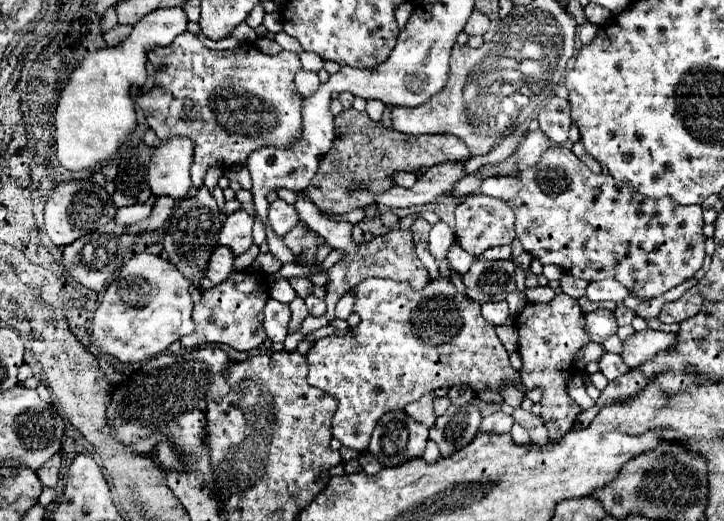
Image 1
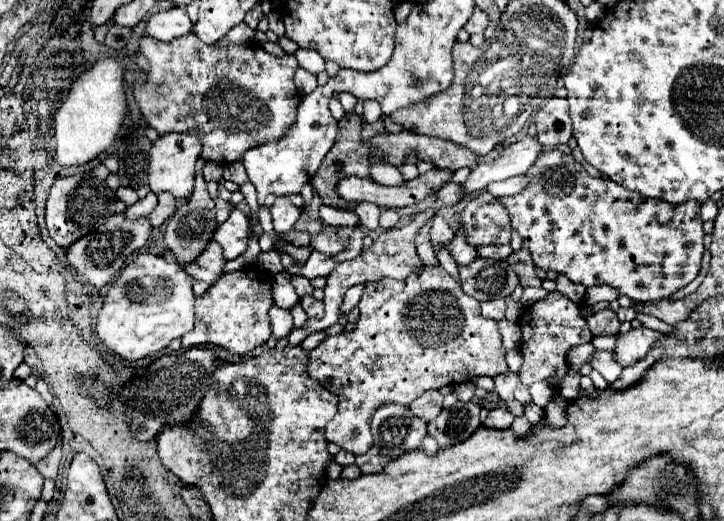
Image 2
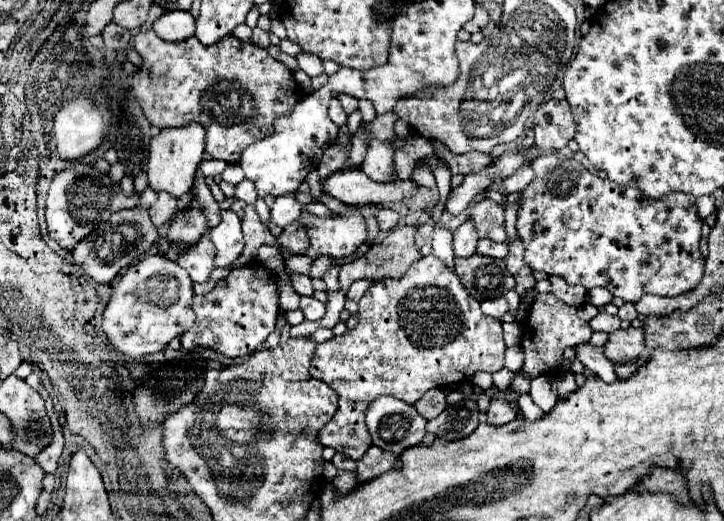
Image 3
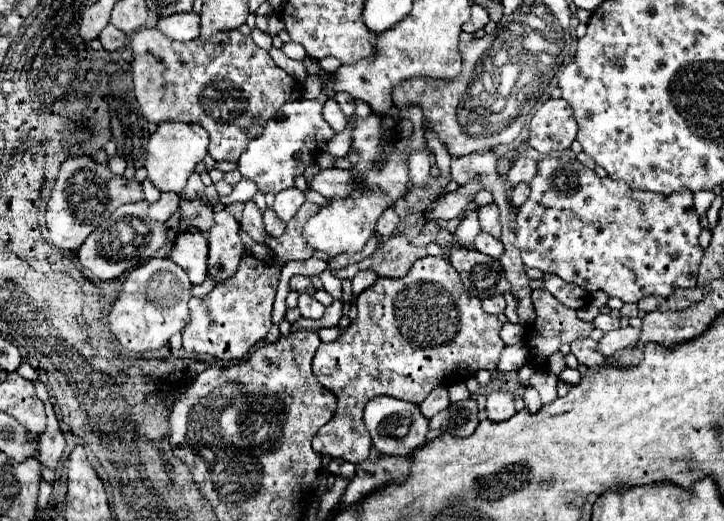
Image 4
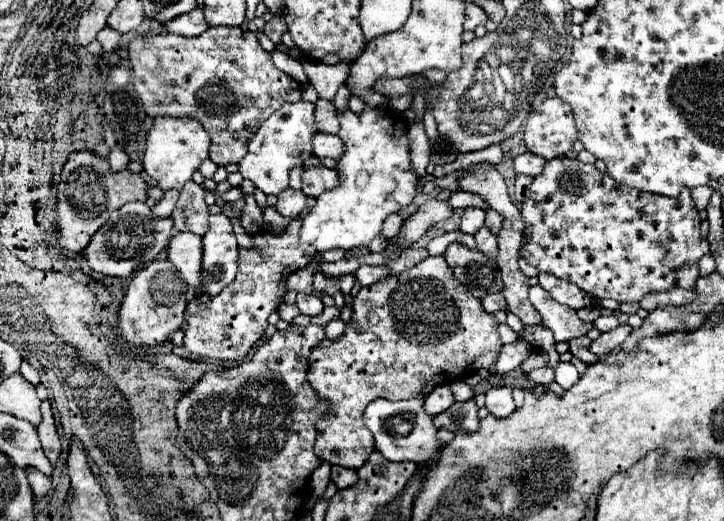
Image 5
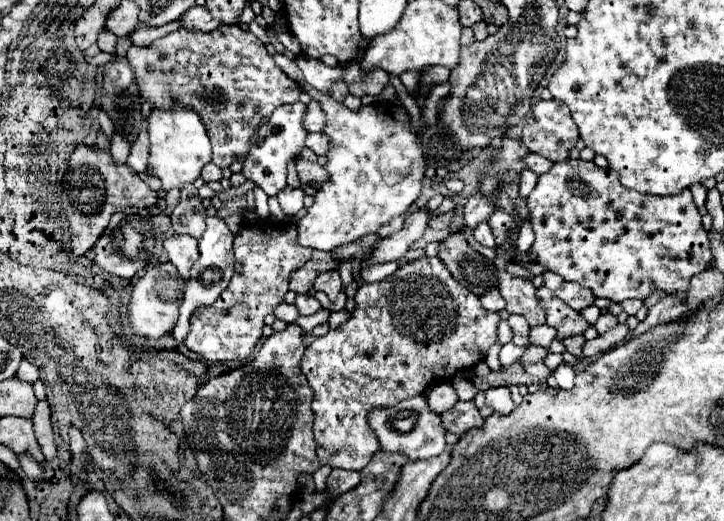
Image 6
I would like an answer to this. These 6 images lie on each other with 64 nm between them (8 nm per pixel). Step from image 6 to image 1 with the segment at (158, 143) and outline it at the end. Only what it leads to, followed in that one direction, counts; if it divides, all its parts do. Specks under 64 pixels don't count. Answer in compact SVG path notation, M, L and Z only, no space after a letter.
M168 138L160 140L150 160L150 190L154 196L172 196L182 200L192 188L190 166L194 156L194 144L190 138Z

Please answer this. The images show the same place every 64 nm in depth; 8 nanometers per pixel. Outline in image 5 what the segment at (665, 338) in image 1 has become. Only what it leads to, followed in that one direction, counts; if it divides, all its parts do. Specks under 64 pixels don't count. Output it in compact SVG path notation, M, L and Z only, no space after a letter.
M620 324L618 328L614 328L614 330L610 330L610 332L604 332L604 334L600 334L592 344L590 344L590 352L592 354L596 354L596 356L600 356L600 358L604 358L606 354L610 354L610 352L614 352L614 350L618 350L620 346L622 346L622 342L628 338L628 334L632 332L632 326L630 324Z

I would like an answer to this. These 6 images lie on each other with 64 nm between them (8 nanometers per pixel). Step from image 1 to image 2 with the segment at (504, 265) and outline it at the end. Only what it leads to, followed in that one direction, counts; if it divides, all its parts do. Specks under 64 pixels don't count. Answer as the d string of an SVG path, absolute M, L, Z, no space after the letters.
M474 258L466 266L458 266L462 290L478 302L506 298L518 286L518 276L506 260Z

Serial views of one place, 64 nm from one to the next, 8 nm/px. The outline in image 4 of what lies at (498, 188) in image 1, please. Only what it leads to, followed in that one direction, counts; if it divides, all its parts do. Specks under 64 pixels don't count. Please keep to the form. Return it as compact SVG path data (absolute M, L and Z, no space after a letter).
M520 154L520 156L514 160L514 166L510 168L506 180L508 180L512 186L516 186L516 184L520 184L520 182L530 182L530 180L536 176L536 172L538 172L536 160Z

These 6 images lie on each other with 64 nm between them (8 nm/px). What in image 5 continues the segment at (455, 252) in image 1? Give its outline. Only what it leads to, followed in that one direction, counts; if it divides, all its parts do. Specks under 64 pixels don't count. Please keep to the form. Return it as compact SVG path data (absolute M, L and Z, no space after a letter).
M468 206L462 214L462 222L460 222L460 230L466 232L466 234L474 234L482 224L484 224L484 218L486 218L486 210L484 208L474 208L474 206Z

